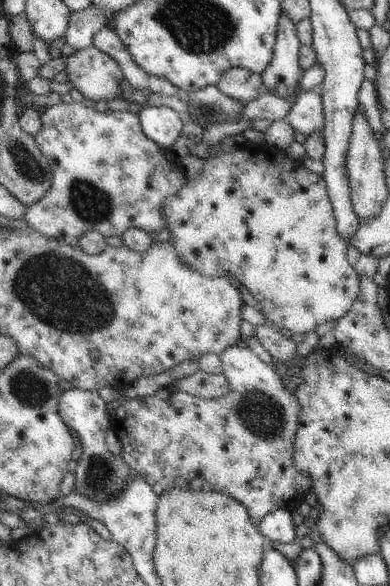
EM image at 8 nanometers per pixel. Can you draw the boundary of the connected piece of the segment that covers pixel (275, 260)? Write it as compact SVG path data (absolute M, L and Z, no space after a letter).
M246 141L234 145L229 151L222 151L213 157L208 157L203 162L202 170L195 180L186 180L186 184L176 194L171 194L165 198L165 201L162 201L161 211L170 229L168 242L174 246L180 262L184 266L189 266L193 271L197 271L201 276L228 279L228 274L232 274L244 286L248 299L261 310L273 326L286 328L292 333L307 333L324 322L336 323L337 320L346 316L358 298L361 276L348 262L346 252L349 244L337 233L335 214L323 175L312 173L303 162L289 158L283 149L271 147L265 141L260 144Z

